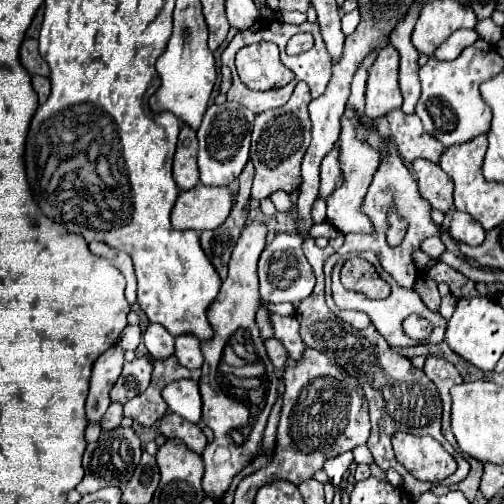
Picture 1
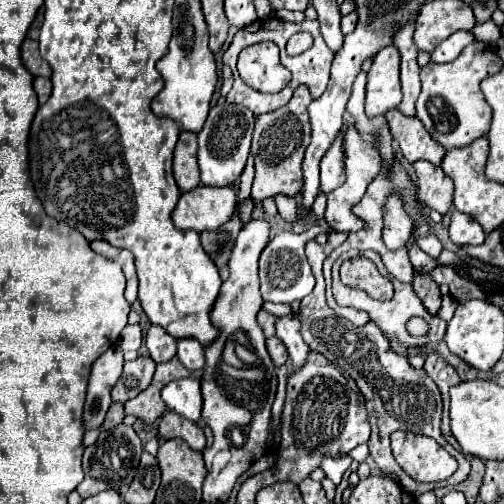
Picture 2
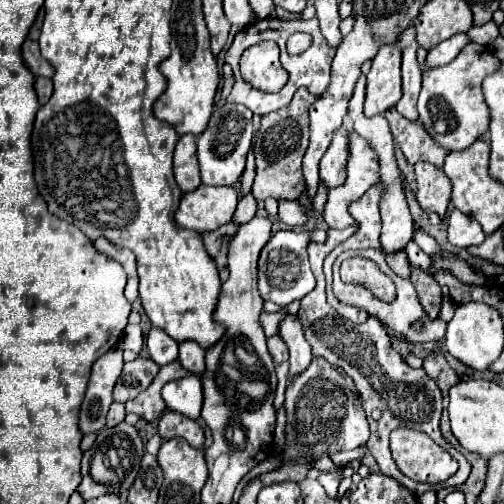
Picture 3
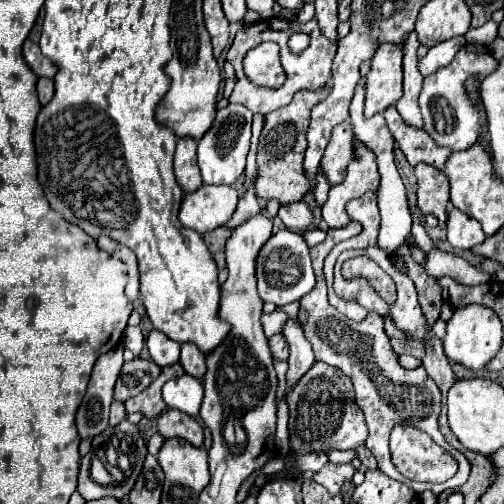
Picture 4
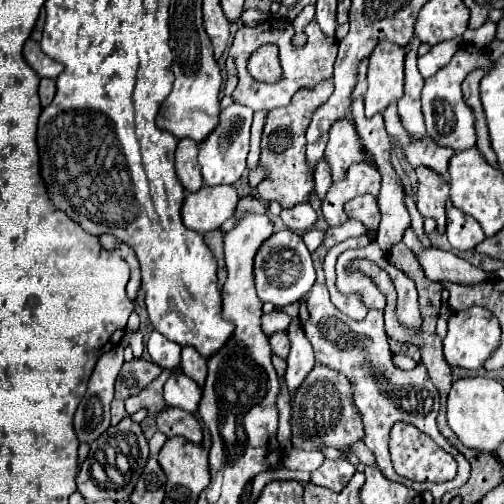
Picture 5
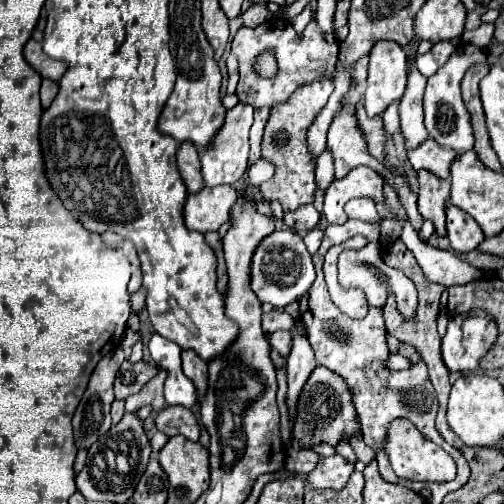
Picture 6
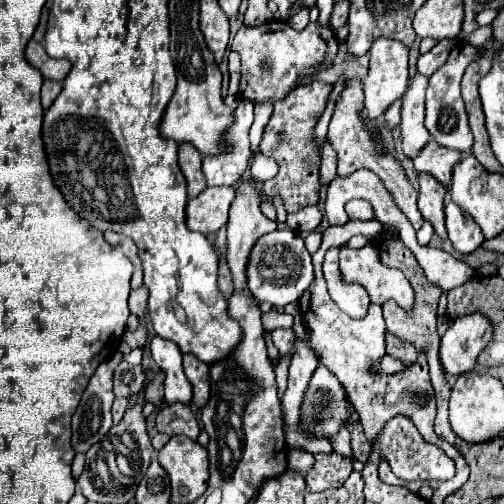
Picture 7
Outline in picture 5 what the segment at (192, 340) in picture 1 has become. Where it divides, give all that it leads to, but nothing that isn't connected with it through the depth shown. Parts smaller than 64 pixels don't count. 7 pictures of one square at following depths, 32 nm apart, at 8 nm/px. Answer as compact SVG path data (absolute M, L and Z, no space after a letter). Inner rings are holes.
M182 348L182 372L196 380L200 388L204 388L206 380L206 360L194 348Z

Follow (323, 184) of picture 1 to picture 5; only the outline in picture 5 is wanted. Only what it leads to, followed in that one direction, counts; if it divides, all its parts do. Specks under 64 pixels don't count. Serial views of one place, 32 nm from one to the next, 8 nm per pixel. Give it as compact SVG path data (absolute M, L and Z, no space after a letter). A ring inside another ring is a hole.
M340 118L332 124L326 158L332 168L332 180L342 180L352 164L368 160L364 156L364 144L350 118Z

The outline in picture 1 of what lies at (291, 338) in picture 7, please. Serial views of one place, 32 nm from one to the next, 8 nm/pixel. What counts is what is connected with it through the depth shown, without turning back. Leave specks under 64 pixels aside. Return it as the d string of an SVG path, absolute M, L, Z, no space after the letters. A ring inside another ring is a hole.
M270 338L270 340L266 340L266 350L268 350L268 356L270 356L272 364L276 368L282 368L284 362L286 362L286 358L288 358L286 348L282 346L282 342L278 342L276 338Z

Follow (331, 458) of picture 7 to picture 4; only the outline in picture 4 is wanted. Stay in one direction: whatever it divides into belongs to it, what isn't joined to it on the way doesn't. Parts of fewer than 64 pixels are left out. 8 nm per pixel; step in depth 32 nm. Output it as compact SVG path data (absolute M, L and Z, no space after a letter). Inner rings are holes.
M328 462L322 470L318 470L314 474L314 482L322 484L324 488L328 488L328 492L332 492L332 496L339 494L342 484L352 478L356 468L352 464L334 464L334 462Z

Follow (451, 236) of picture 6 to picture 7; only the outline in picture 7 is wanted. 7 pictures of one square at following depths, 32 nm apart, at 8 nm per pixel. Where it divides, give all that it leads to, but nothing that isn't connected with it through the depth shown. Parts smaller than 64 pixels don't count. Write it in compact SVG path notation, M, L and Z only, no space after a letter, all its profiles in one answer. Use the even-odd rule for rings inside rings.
M448 202L444 212L446 212L446 230L452 246L460 254L472 254L476 248L480 248L484 236L480 232L480 226L472 220L472 216L468 216L468 212L464 212L454 202Z

